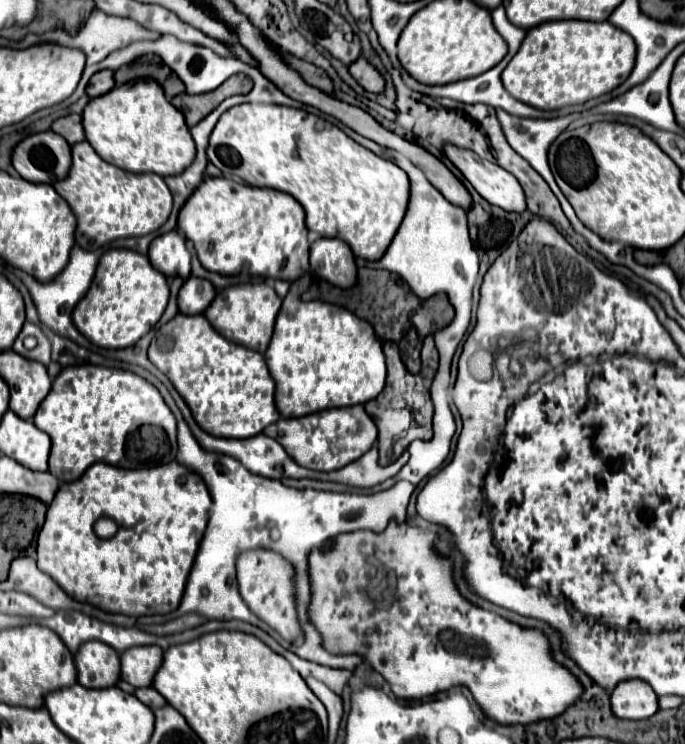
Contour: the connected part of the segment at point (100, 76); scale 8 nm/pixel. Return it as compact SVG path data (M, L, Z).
M100 71L94 75L94 79L90 79L88 83L88 93L90 97L96 97L96 95L102 95L106 91L110 91L114 87L114 77L112 77L112 71Z

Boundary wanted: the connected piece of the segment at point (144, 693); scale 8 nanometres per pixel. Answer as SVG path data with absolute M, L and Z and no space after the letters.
M142 687L142 689L136 689L136 697L148 705L150 709L160 709L164 705L168 705L168 701L154 689L154 687Z

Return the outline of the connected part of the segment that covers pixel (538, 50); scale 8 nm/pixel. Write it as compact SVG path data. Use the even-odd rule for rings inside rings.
M552 21L528 29L520 51L502 73L502 83L518 101L554 111L586 103L616 89L634 69L634 57L636 45L632 37L608 21Z

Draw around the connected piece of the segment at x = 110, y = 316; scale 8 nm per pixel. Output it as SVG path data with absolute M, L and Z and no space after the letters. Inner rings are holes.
M110 249L100 257L96 275L84 299L76 303L72 321L78 331L98 347L124 349L144 337L162 317L170 297L164 275L152 269L146 255L130 249Z

